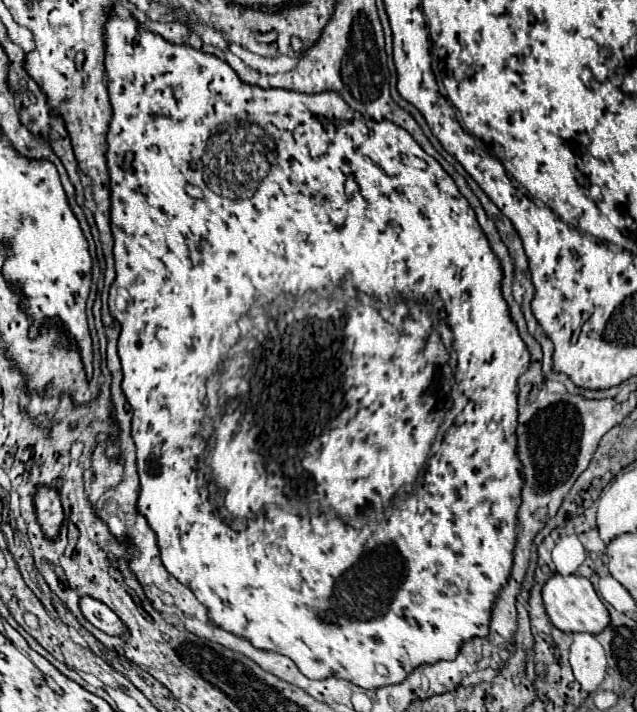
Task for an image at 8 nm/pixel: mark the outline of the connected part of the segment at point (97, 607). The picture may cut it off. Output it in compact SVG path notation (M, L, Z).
M84 596L84 598L80 600L80 608L82 608L84 618L86 618L92 626L96 626L98 630L102 630L102 632L106 632L106 634L110 634L110 636L120 636L120 638L122 638L122 636L128 636L126 624L124 624L106 604L102 604L102 602L94 600L94 598Z

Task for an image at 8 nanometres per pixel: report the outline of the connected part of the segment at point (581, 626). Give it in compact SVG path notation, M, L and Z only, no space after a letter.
M554 574L542 588L542 602L544 602L548 618L562 632L600 634L610 624L610 614L608 614L604 602L598 598L592 582L584 576Z

